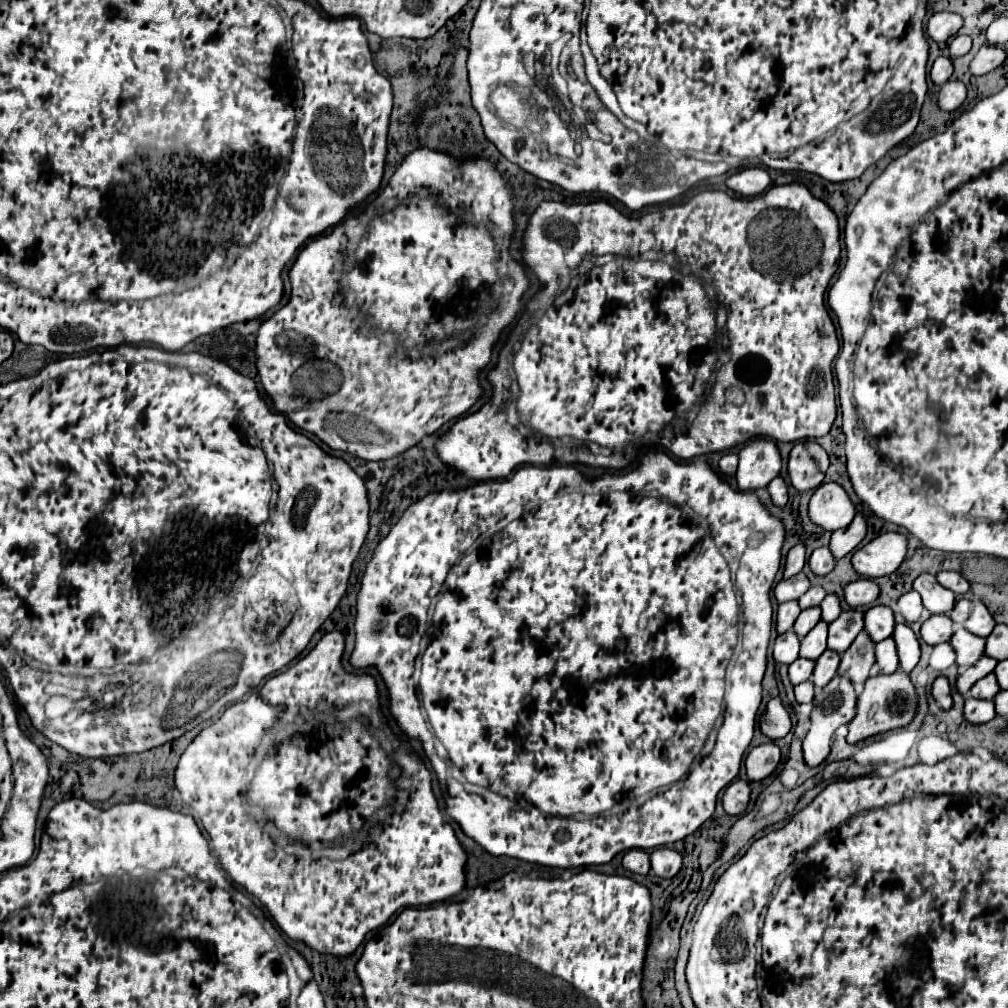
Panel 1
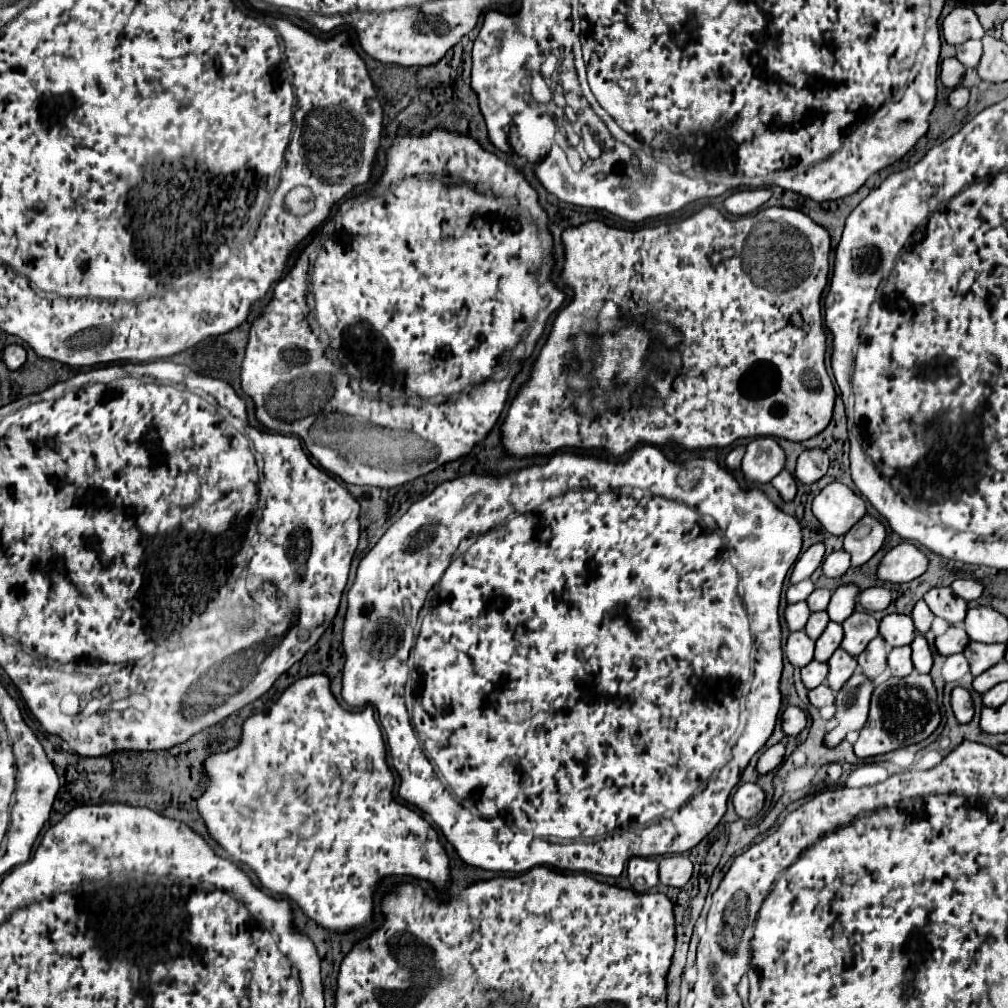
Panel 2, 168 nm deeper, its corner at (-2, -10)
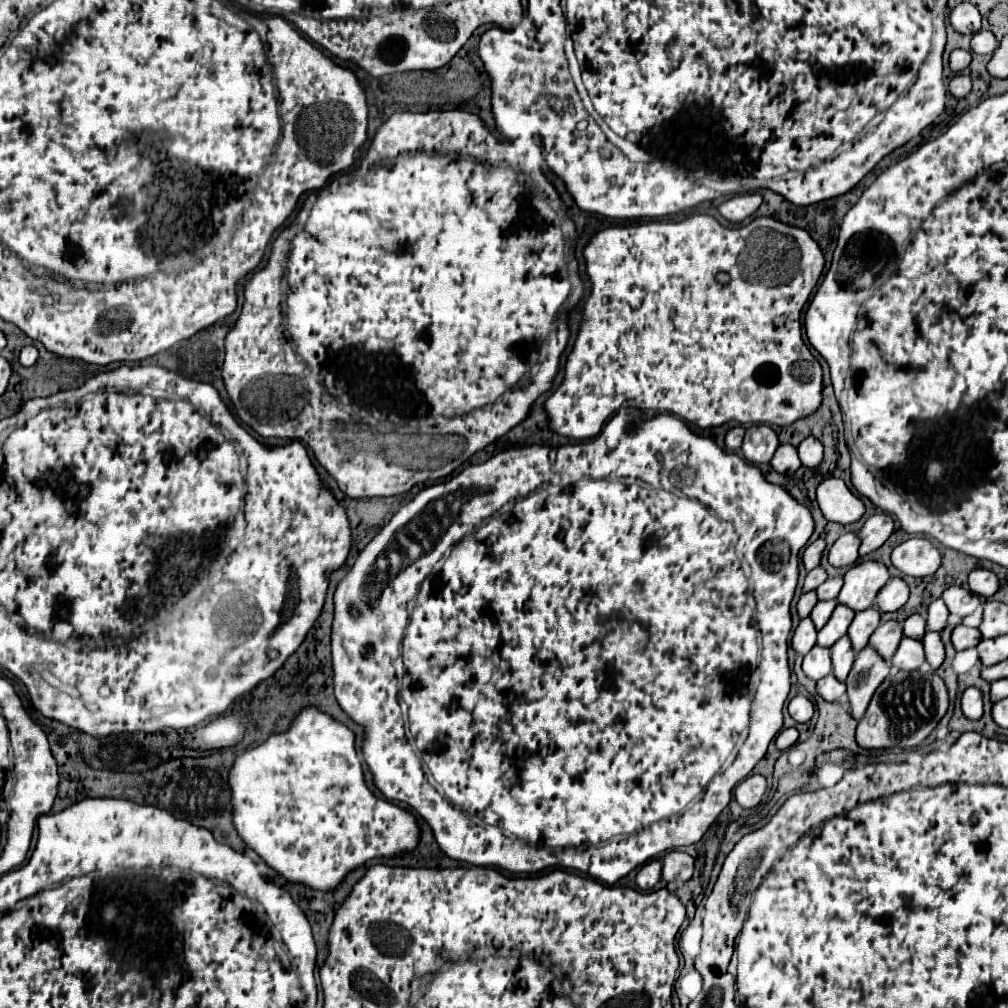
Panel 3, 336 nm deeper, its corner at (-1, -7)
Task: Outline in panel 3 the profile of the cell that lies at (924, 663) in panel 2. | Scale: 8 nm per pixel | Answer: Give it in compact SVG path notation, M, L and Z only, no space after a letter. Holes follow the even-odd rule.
M926 633L926 637L924 637L924 651L926 651L926 661L934 667L934 669L938 669L942 663L944 663L944 657L946 657L946 653L944 653L944 643L942 643L942 639L940 639L940 633Z

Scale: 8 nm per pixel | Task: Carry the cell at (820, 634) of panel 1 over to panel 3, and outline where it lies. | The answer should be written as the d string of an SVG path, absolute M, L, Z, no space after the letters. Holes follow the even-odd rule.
M842 603L834 609L830 621L818 631L818 645L832 647L840 637L846 635L850 623L854 619L854 611L850 607L844 607Z

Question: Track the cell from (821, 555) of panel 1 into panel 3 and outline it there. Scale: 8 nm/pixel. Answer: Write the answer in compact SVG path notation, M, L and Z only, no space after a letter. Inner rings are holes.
M854 531L844 533L836 539L836 543L828 551L828 561L834 567L852 567L858 561L858 547L860 539Z

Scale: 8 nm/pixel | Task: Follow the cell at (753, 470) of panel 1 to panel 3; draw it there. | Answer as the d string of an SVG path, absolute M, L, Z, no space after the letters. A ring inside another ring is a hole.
M752 425L746 429L742 453L744 457L754 465L766 465L770 463L776 447L780 445L778 435L768 425Z

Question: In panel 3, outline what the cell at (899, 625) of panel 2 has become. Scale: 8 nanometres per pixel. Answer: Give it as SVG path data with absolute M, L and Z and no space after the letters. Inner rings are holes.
M910 615L904 621L904 635L912 637L912 639L922 639L926 633L926 621L920 615Z

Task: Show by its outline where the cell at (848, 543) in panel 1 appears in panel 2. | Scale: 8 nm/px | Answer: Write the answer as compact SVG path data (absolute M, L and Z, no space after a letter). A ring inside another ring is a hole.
M867 514L853 526L853 530L845 534L843 550L849 552L851 566L857 568L865 564L881 548L883 540L885 540L885 526L877 518Z

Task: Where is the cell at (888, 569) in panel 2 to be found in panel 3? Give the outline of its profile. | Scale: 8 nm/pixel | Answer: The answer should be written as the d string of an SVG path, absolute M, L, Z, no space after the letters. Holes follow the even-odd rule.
M914 537L892 551L892 563L904 575L926 577L936 573L942 563L942 557L940 551L928 539Z

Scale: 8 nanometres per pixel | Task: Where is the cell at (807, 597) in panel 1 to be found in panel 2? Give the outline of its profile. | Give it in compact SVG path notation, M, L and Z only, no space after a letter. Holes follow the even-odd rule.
M819 588L819 590L813 590L813 594L807 598L807 606L811 612L821 612L827 608L829 600L831 600L831 592L825 588Z

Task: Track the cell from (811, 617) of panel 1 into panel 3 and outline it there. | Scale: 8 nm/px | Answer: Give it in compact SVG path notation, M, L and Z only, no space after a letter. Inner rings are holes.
M836 599L834 601L818 601L816 603L816 607L812 609L810 617L812 617L812 621L814 621L814 625L816 625L818 631L828 623L828 619L830 619L830 615L832 615L832 611L834 611L836 605L838 605Z

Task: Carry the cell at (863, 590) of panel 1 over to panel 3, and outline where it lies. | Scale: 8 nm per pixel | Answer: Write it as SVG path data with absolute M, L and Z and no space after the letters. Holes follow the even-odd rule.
M894 577L876 597L876 607L880 611L898 611L900 607L904 607L904 603L910 597L910 587L906 585L904 579Z

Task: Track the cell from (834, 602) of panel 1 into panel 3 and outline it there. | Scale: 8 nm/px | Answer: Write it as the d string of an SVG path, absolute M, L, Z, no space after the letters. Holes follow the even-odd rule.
M862 561L852 565L844 573L844 587L838 595L838 603L848 605L854 611L864 611L874 605L878 591L890 581L890 573L880 561Z

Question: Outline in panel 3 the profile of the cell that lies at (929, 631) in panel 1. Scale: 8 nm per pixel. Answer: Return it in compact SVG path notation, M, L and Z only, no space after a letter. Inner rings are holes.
M958 625L954 631L952 631L952 643L956 647L956 651L962 651L962 649L970 649L970 647L976 647L976 643L982 641L982 635L978 629L970 629L966 625Z

